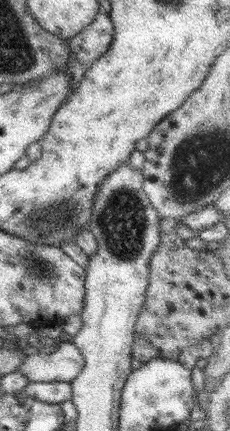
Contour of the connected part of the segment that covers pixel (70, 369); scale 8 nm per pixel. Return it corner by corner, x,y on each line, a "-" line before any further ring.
69,339
57,341
56,351
28,354
18,371
30,382
71,382
85,365
81,350

